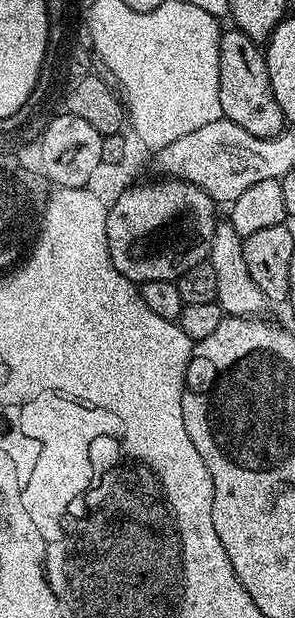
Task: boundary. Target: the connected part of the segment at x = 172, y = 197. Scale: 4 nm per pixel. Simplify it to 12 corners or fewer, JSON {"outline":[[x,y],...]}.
{"outline":[[138,181],[109,218],[119,272],[176,282],[206,261],[213,198]]}

